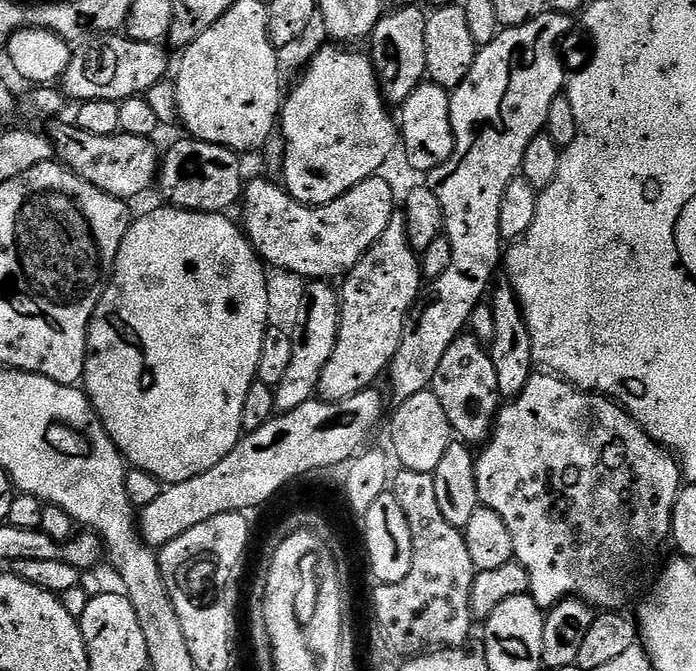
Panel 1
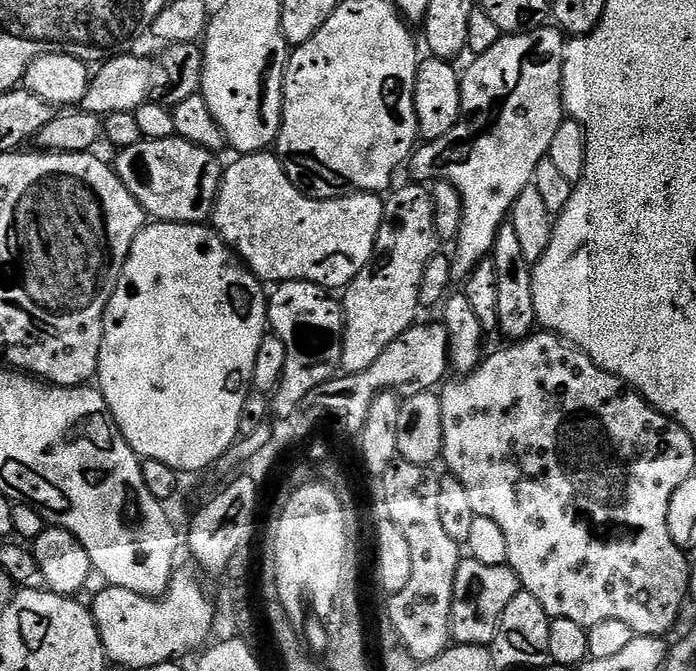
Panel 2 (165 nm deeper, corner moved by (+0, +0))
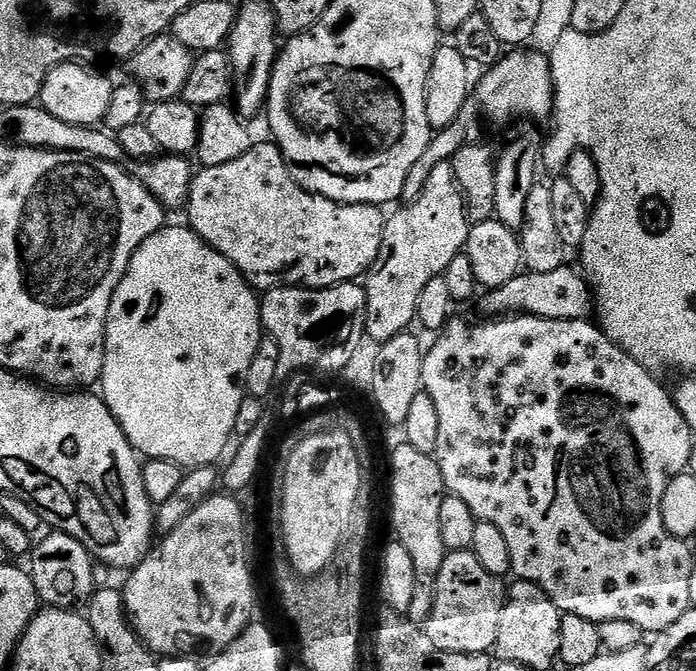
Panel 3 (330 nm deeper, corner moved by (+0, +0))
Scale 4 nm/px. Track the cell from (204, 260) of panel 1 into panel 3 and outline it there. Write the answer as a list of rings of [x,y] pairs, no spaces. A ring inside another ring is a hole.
[[[165,226],[155,232],[142,246],[136,248],[136,253],[130,258],[130,266],[118,282],[114,290],[114,298],[110,302],[108,321],[106,322],[106,338],[104,339],[104,369],[100,375],[99,391],[108,409],[120,424],[120,429],[128,435],[128,441],[141,457],[153,460],[173,460],[185,470],[207,468],[215,465],[216,459],[227,453],[228,439],[233,439],[238,418],[238,406],[242,406],[246,389],[244,380],[250,370],[250,362],[254,362],[254,354],[260,349],[262,325],[260,322],[260,300],[251,284],[245,280],[236,265],[232,264],[218,250],[214,250],[201,236],[193,232],[191,227],[171,228]]]

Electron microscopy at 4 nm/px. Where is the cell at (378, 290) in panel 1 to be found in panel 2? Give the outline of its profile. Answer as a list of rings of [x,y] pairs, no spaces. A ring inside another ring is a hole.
[[[407,182],[399,188],[393,187],[387,193],[384,200],[384,217],[382,218],[382,226],[380,233],[376,239],[376,251],[372,257],[372,261],[367,264],[364,269],[352,280],[352,283],[342,292],[342,303],[344,306],[344,341],[342,342],[342,362],[340,363],[341,369],[345,373],[361,372],[366,370],[366,366],[370,366],[378,359],[378,354],[382,354],[382,350],[386,350],[386,346],[390,346],[390,342],[394,342],[394,338],[398,338],[398,334],[402,334],[413,324],[417,323],[418,316],[416,311],[421,311],[422,305],[420,303],[420,287],[422,286],[422,274],[426,270],[426,266],[432,261],[432,257],[437,255],[438,241],[436,238],[436,231],[434,230],[434,202],[432,201],[431,191],[423,183],[420,182]]]

